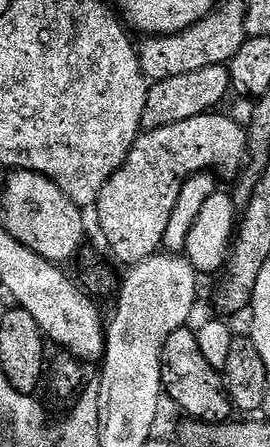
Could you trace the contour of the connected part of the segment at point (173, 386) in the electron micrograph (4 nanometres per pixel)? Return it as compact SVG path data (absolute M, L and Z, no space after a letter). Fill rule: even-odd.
M187 326L176 330L176 334L172 334L172 338L168 340L164 350L162 351L162 386L167 397L170 396L187 412L187 417L193 418L198 422L214 422L219 419L218 412L222 412L228 408L227 401L218 393L218 384L220 388L219 373L203 358L202 351L198 345L198 333L193 327Z

